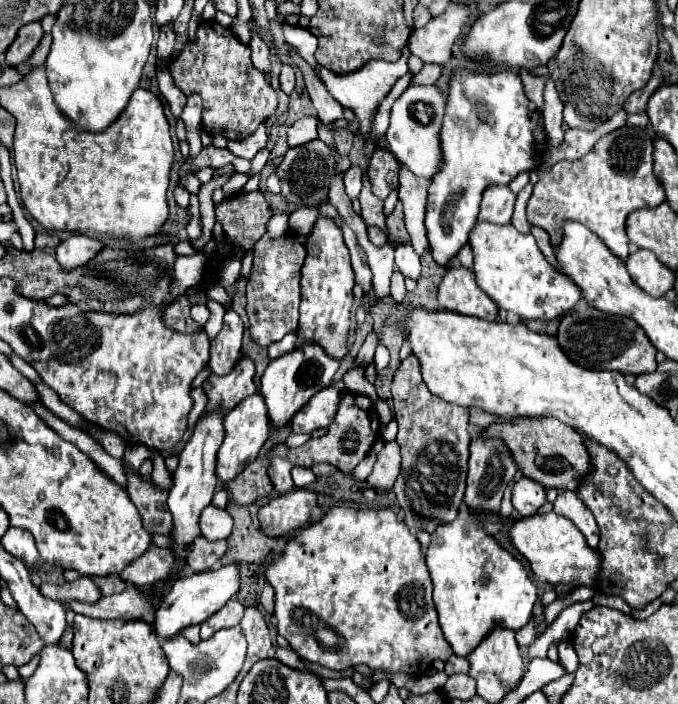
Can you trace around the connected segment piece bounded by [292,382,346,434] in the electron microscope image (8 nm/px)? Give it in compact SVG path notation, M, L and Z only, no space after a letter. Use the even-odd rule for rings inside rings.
M336 382L328 388L322 388L318 394L314 394L306 406L302 406L294 418L292 418L292 430L294 432L306 432L310 434L312 430L318 428L328 428L328 424L332 422L336 408L338 408L338 400L340 394L346 392L344 382Z

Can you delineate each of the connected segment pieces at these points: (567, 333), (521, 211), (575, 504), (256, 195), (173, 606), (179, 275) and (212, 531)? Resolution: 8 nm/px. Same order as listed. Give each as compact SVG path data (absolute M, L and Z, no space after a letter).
M580 302L572 312L568 312L558 330L558 342L568 358L588 370L618 370L622 374L646 374L656 370L656 348L646 338L642 328L624 316L604 314L588 304Z
M524 186L522 192L516 198L516 210L514 210L514 216L512 216L512 226L518 232L524 232L524 234L530 232L530 222L526 220L526 202L528 202L530 194L532 194L532 186Z
M560 492L554 502L554 512L570 518L576 524L576 528L580 528L580 532L586 536L588 546L592 546L592 548L598 546L600 528L594 520L594 514L586 508L586 504L582 504L582 500L578 498L576 492Z
M250 192L250 194L236 194L234 198L224 198L220 206L216 206L216 220L222 222L222 228L228 236L230 244L240 244L246 250L252 248L254 242L260 240L260 236L266 232L266 222L272 216L262 192Z
M232 562L228 566L222 566L218 570L206 570L206 572L196 572L190 576L180 576L168 596L162 598L160 608L156 610L154 618L154 628L160 638L170 638L178 634L182 628L192 626L192 624L202 624L208 620L214 612L218 612L230 598L236 598L240 590L240 564Z
M202 252L194 254L194 256L178 256L174 262L174 296L178 298L180 294L184 294L190 286L198 286L202 282L202 274L204 274L204 266L206 266L206 256Z
M206 506L200 514L200 532L206 540L222 540L232 532L232 516L216 506Z

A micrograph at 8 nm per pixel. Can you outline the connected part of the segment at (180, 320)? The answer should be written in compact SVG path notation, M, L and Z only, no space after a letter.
M180 296L176 302L172 302L168 308L164 308L162 320L168 324L168 328L178 330L178 332L192 332L192 330L198 330L198 326L192 328L190 302L186 300L186 296Z

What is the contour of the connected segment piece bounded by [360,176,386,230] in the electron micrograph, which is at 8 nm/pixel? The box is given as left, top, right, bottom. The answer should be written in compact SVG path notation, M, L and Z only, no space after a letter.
M364 176L364 188L360 192L360 206L362 206L362 218L368 226L378 226L378 228L386 228L386 214L384 214L384 204L382 200L378 200L378 196L372 194L372 184L368 180L368 176Z

